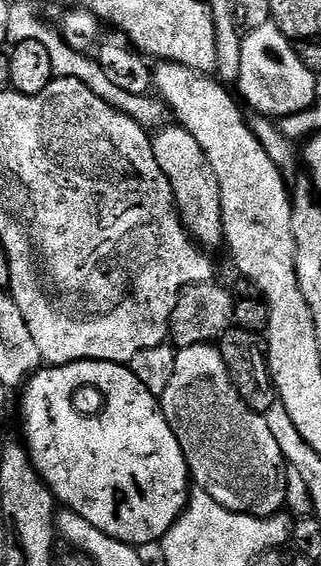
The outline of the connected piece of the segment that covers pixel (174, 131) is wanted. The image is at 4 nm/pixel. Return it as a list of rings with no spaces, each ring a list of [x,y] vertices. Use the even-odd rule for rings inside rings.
[[[167,125],[154,132],[151,144],[157,157],[157,165],[161,165],[161,173],[165,173],[171,186],[175,209],[179,218],[183,220],[187,234],[204,249],[222,248],[224,241],[221,189],[201,145],[197,145],[197,137],[193,137],[193,133],[189,133],[183,127]]]

